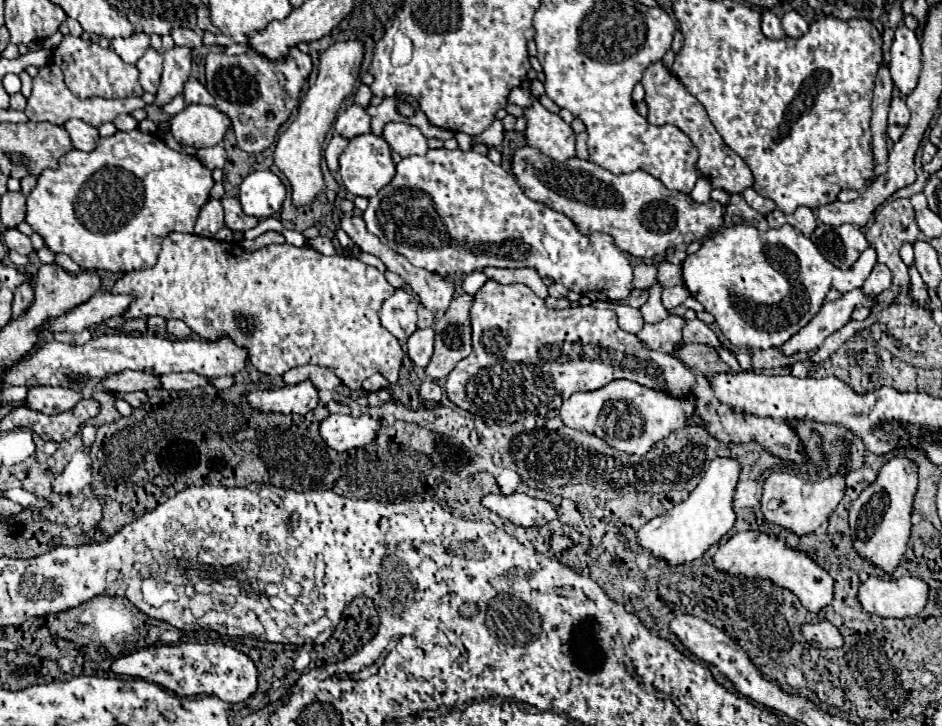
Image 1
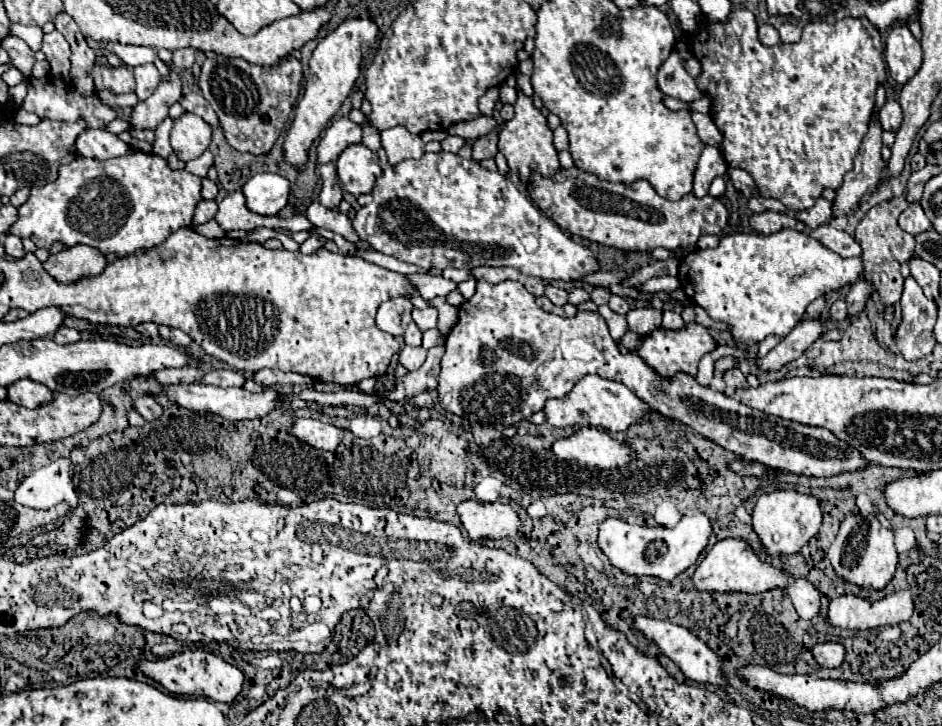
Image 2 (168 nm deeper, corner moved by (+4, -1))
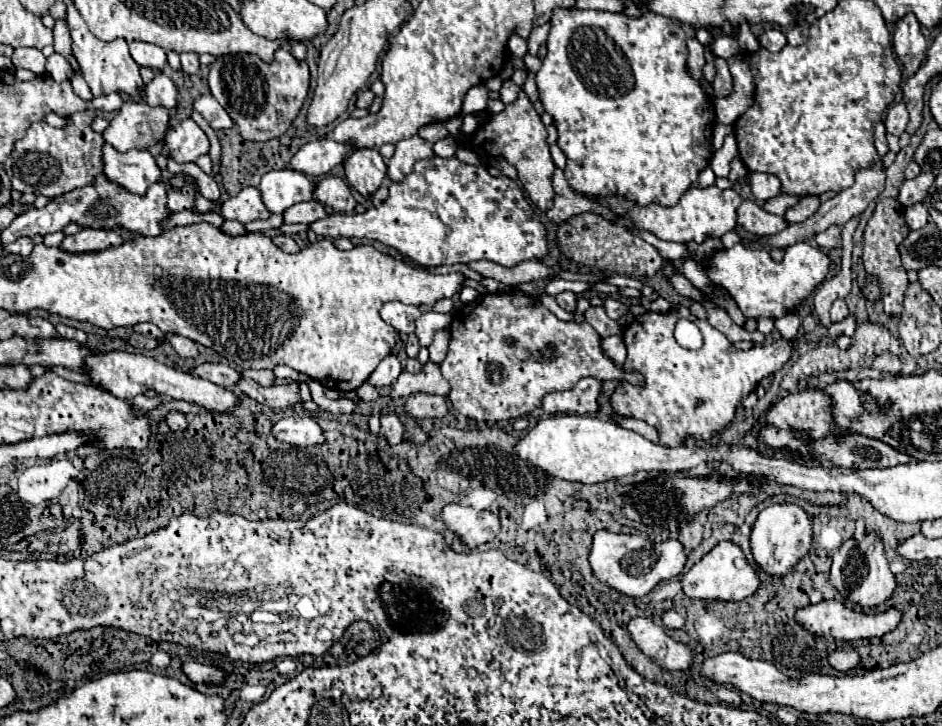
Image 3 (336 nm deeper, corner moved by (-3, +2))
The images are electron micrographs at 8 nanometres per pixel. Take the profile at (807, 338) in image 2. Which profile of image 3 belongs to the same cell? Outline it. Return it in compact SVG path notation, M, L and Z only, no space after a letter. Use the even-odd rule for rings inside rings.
M675 305L667 313L647 311L635 317L635 321L623 329L623 341L627 359L621 367L641 373L645 385L639 387L621 381L611 395L611 407L623 417L635 417L653 425L659 431L659 443L667 447L679 447L689 437L709 441L721 435L731 425L741 401L755 391L761 379L777 373L789 361L793 349L785 339L771 345L753 345L747 351L735 349L723 333L713 329L707 321L695 319L683 305ZM677 319L689 319L699 327L703 335L701 349L689 351L675 341L673 327Z

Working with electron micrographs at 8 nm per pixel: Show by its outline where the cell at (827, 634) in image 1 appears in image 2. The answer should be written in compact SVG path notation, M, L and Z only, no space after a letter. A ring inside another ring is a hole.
M818 642L812 646L812 654L820 666L840 666L844 660L844 646L838 642Z

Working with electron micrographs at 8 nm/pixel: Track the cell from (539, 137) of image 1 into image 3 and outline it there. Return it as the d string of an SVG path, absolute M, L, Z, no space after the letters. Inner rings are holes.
M519 91L517 99L513 103L507 103L505 109L501 113L495 113L489 117L489 121L485 121L477 131L469 137L463 137L461 133L461 125L463 125L463 117L451 117L443 123L449 131L449 137L461 141L463 147L469 147L471 151L475 151L479 157L483 155L491 155L491 157L503 157L509 165L513 165L517 169L517 177L529 197L529 201L539 207L541 211L547 211L553 207L553 187L551 187L551 175L555 171L551 153L549 153L549 145L547 145L547 131L545 125L541 123L541 117L537 115L537 111L533 109L529 97L525 95L525 91Z

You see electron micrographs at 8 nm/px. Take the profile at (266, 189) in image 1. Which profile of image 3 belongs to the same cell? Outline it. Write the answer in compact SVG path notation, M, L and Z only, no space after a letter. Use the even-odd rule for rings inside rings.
M291 169L269 171L259 185L265 207L271 213L283 213L293 203L311 201L315 185L303 173L291 173Z

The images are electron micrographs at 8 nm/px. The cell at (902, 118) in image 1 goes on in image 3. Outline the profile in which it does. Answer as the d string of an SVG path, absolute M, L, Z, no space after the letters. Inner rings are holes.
M895 103L895 105L891 105L891 107L887 109L883 123L885 123L885 127L887 127L887 133L899 137L899 135L905 131L907 121L909 121L909 113L907 113L905 105L903 105L903 103Z

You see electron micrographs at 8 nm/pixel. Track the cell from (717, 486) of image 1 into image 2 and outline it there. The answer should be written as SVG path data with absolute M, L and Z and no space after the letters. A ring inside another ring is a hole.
M704 514L682 516L682 520L674 528L648 526L648 524L638 526L638 524L628 524L620 518L608 518L600 524L598 544L602 552L610 558L612 566L620 568L626 574L674 580L688 566L696 564L698 556L708 546L710 536L712 536L712 522Z

